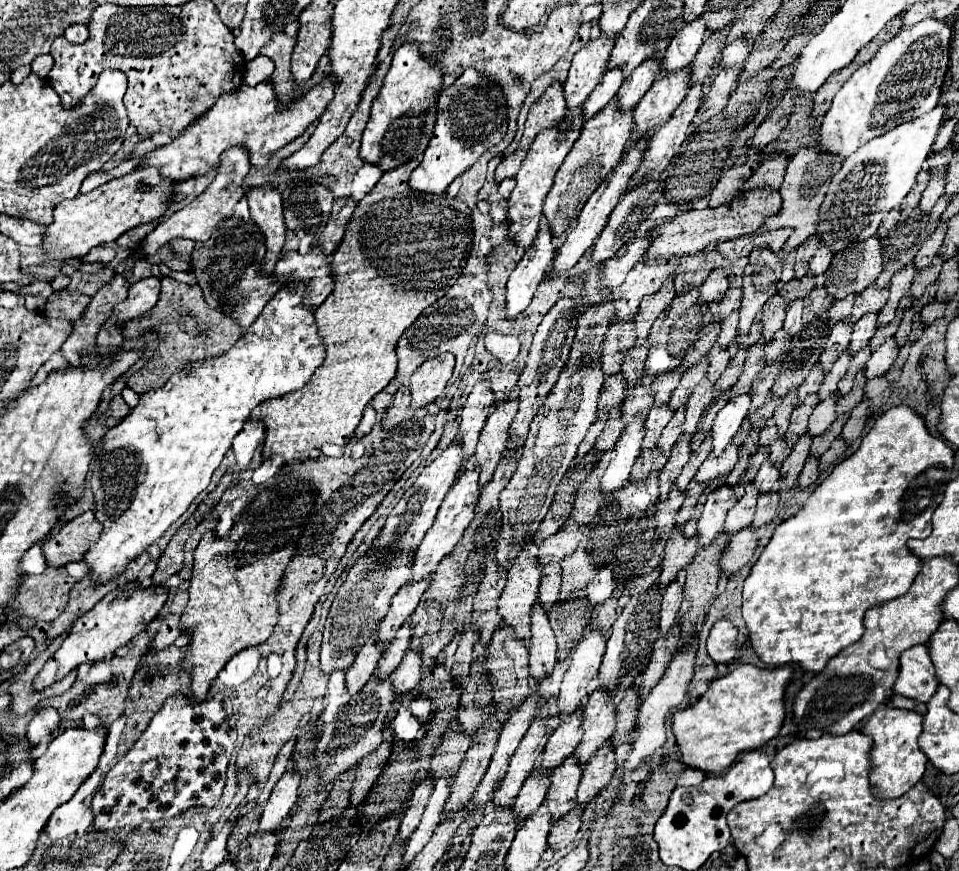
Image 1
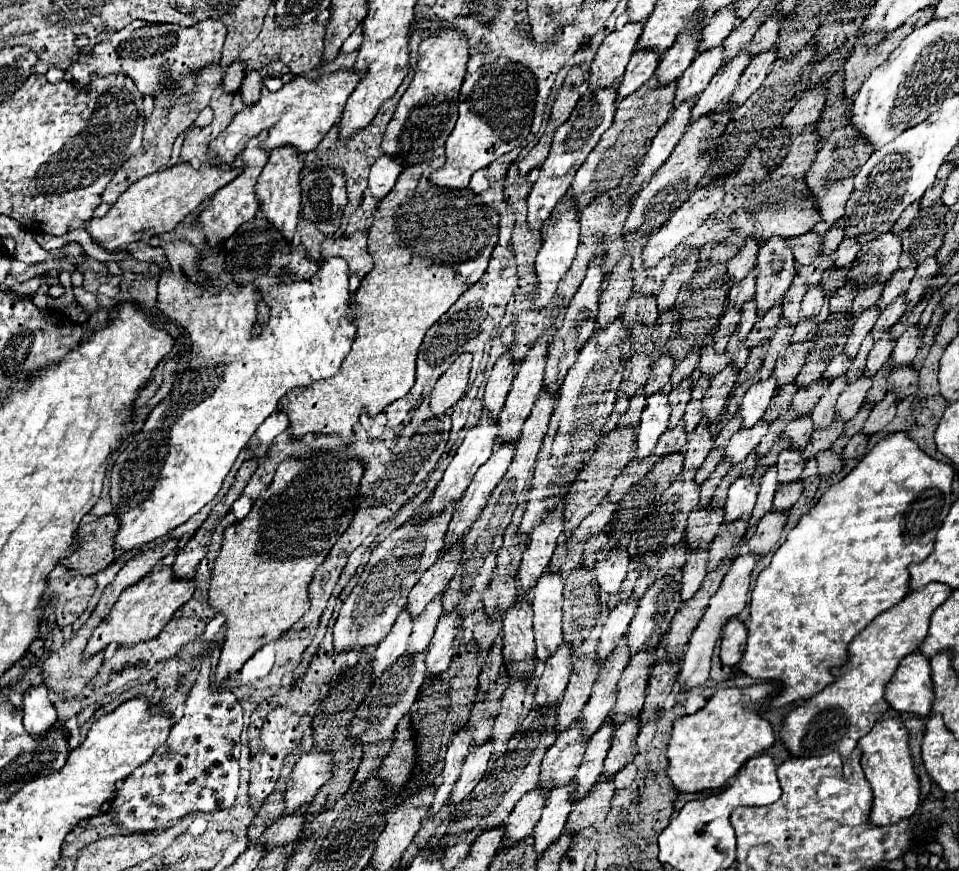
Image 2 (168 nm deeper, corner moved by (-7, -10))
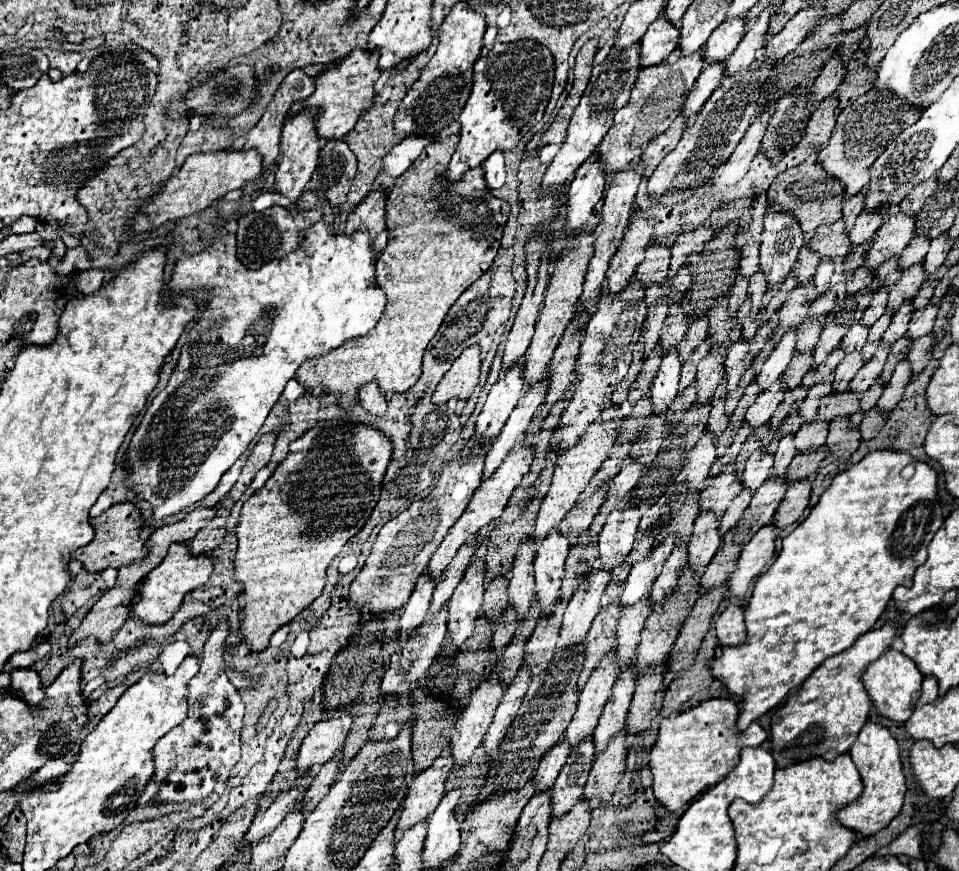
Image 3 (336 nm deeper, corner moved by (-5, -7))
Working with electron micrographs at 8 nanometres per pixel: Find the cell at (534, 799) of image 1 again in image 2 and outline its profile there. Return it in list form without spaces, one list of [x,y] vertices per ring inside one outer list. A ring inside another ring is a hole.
[[[568,727],[558,735],[556,743],[546,751],[542,765],[540,765],[540,781],[538,785],[550,785],[550,787],[562,787],[568,785],[576,769],[582,761],[586,743],[582,743],[582,735],[578,735],[578,727]]]

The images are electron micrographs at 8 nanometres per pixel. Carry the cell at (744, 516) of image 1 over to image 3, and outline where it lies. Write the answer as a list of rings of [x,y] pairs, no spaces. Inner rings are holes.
[[[788,434],[780,440],[778,450],[774,454],[774,466],[772,466],[772,476],[780,476],[780,472],[786,472],[790,466],[792,458],[796,456],[796,446],[794,446],[794,434]]]

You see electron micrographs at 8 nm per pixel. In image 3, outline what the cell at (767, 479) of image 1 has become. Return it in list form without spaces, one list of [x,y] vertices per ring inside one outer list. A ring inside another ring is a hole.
[[[814,418],[812,422],[804,422],[802,428],[796,432],[796,448],[798,452],[812,452],[826,442],[828,436],[828,420]]]

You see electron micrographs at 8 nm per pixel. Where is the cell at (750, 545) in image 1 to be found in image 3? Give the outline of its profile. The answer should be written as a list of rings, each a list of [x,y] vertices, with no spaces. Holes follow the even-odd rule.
[[[804,478],[804,480],[798,480],[798,482],[790,484],[788,492],[786,492],[786,498],[784,498],[784,504],[780,504],[780,508],[774,516],[774,524],[780,530],[794,524],[802,516],[802,512],[808,508],[810,494],[812,494],[810,478]]]

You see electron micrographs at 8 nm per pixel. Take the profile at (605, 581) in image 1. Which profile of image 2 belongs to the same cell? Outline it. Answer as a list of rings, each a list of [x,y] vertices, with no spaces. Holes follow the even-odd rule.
[[[612,549],[606,555],[598,555],[596,577],[602,593],[616,595],[628,571],[628,553],[624,549]]]

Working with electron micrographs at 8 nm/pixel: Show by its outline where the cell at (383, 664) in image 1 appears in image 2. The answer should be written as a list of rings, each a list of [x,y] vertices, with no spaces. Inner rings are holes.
[[[438,595],[434,601],[430,601],[426,605],[422,615],[418,615],[418,619],[414,619],[414,629],[412,629],[410,643],[408,643],[408,657],[416,657],[418,653],[422,653],[428,647],[440,615],[442,615],[442,603],[440,603],[440,595]]]

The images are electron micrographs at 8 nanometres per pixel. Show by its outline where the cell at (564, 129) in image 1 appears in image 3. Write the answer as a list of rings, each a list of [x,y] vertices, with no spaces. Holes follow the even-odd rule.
[[[634,44],[626,50],[612,50],[602,64],[594,66],[588,88],[570,120],[566,140],[564,140],[560,152],[556,154],[556,158],[552,160],[552,164],[548,166],[548,172],[542,182],[542,194],[548,194],[550,190],[556,190],[562,184],[568,184],[572,180],[574,172],[596,150],[596,146],[602,142],[604,134],[610,130],[610,126],[614,122],[614,112],[628,104],[630,92],[638,78],[638,68],[640,68],[640,44]]]

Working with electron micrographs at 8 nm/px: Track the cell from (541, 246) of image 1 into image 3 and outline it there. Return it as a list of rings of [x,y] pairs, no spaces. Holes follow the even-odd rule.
[[[596,152],[578,168],[574,180],[568,186],[568,230],[580,230],[588,216],[592,214],[596,202],[604,196],[606,190],[606,174],[604,174],[604,162]]]

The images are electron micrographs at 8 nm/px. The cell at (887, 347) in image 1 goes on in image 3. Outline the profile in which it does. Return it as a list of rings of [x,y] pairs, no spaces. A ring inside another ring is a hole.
[[[928,304],[924,308],[918,308],[914,312],[914,316],[912,316],[912,322],[910,322],[910,328],[908,328],[908,336],[912,340],[918,340],[920,336],[930,334],[932,326],[934,326],[934,320],[936,320],[936,314],[938,314],[938,304]]]

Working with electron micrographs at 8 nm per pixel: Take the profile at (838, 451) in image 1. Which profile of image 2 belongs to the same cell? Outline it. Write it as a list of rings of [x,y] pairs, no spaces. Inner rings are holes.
[[[856,433],[848,445],[844,447],[842,451],[842,459],[844,461],[850,461],[850,459],[856,459],[856,457],[862,457],[866,453],[866,443],[868,443],[868,437],[864,433]]]

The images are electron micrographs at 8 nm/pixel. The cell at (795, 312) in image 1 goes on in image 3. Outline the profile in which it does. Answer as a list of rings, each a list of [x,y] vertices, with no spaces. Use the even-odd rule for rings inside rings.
[[[822,258],[818,264],[818,270],[814,274],[814,286],[820,292],[826,292],[830,288],[830,278],[834,274],[834,260],[832,258]]]

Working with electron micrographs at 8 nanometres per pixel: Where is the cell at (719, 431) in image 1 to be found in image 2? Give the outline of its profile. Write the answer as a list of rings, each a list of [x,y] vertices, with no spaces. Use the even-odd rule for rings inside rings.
[[[770,375],[766,381],[760,381],[760,383],[752,385],[746,391],[746,395],[742,399],[742,405],[740,405],[738,413],[736,413],[742,419],[742,429],[750,429],[762,419],[764,411],[770,405],[770,399],[772,399],[774,391],[776,391],[774,375]]]

